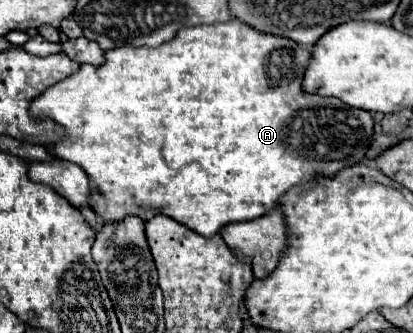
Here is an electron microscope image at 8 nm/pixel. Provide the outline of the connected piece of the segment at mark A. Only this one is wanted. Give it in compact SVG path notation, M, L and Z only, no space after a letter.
M232 18L228 22L212 24L212 26L182 28L170 42L164 42L156 48L150 48L150 46L112 48L106 52L106 62L102 66L82 64L74 76L68 76L56 86L50 86L48 90L44 90L40 98L32 102L32 112L40 114L42 118L54 118L58 124L66 128L66 138L54 146L48 146L48 150L52 150L56 158L78 164L88 174L90 186L92 186L92 194L90 194L90 200L94 204L92 208L96 214L100 214L102 220L122 220L128 214L140 216L142 220L150 220L156 214L164 214L202 236L214 236L228 224L256 220L268 214L270 210L278 208L280 196L284 196L284 192L288 192L292 186L306 184L310 180L316 180L318 176L332 178L342 168L356 166L366 158L366 152L374 136L372 114L360 108L352 108L338 98L322 98L318 94L306 94L302 90L302 80L310 60L312 60L312 52L302 44L296 44L294 40L288 40L284 36L272 36L272 34L260 32L244 24L242 20Z

